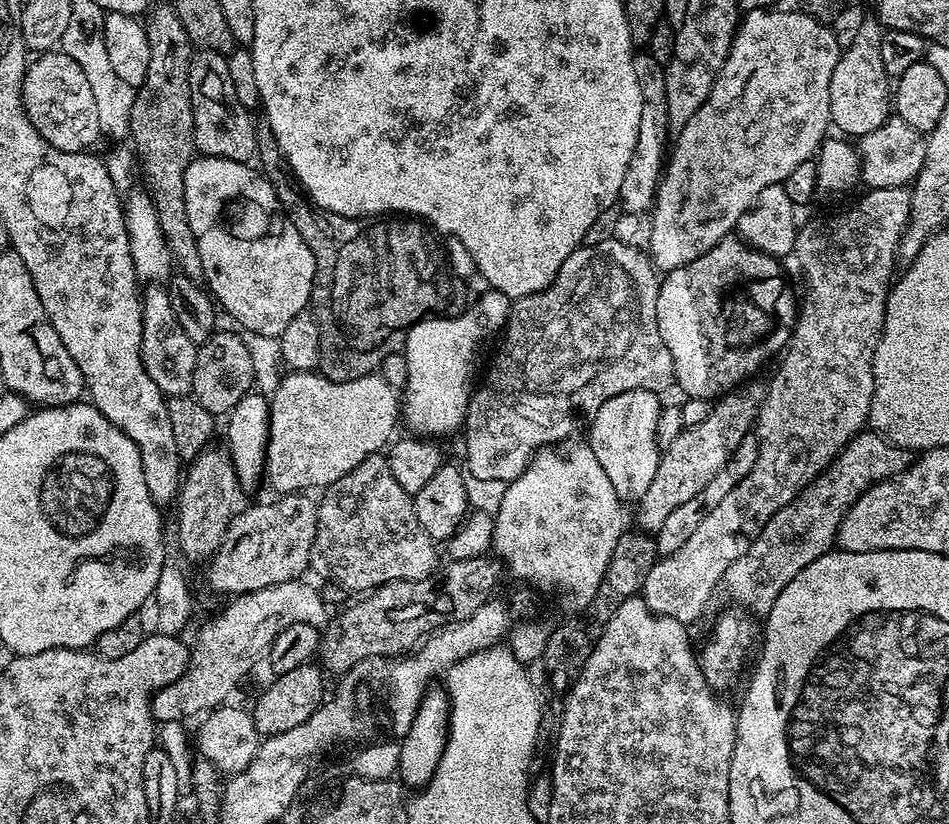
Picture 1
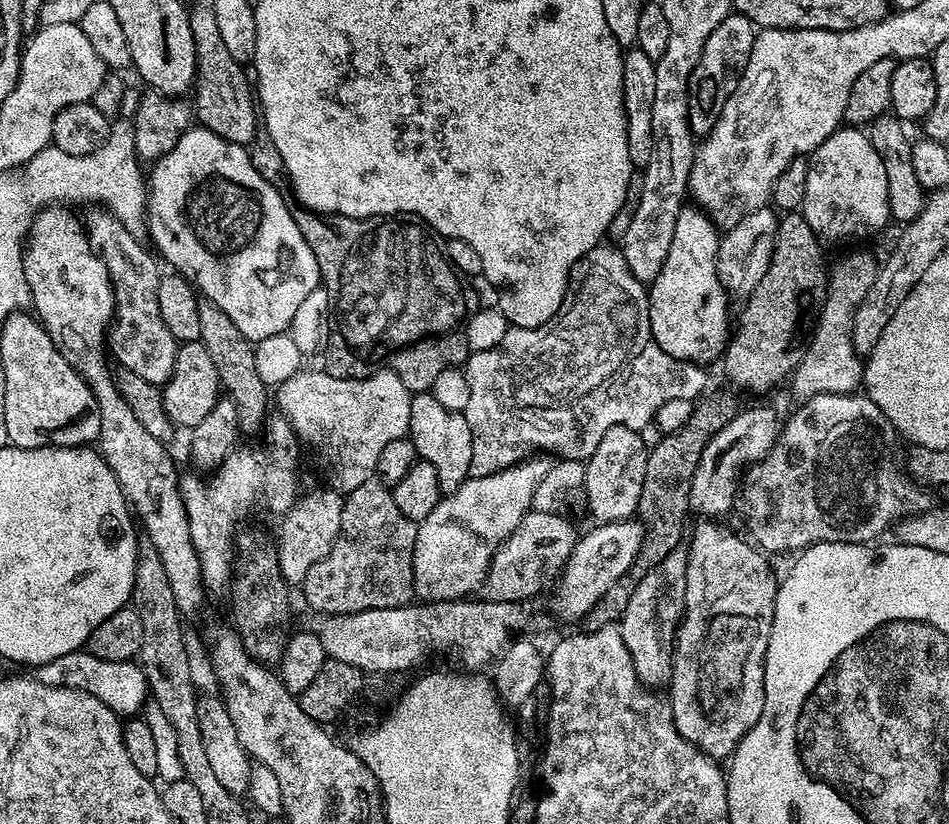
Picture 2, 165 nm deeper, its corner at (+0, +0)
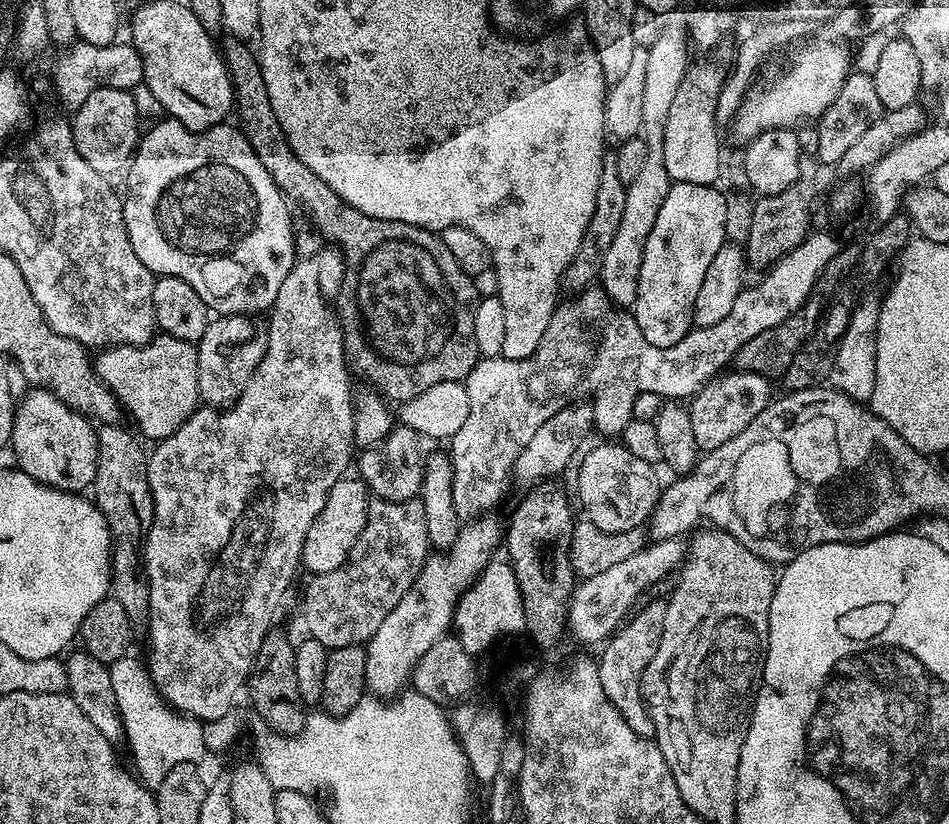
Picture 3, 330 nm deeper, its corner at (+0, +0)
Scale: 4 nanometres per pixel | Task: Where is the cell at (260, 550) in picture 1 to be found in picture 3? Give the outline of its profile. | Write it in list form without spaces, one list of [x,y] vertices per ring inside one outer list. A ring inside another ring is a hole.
[[[342,478],[330,490],[330,494],[326,498],[326,506],[322,506],[318,518],[314,518],[314,522],[306,534],[300,558],[303,567],[309,568],[309,573],[326,574],[330,570],[338,570],[338,566],[347,562],[358,534],[362,534],[368,517],[370,491],[361,479],[348,479]]]

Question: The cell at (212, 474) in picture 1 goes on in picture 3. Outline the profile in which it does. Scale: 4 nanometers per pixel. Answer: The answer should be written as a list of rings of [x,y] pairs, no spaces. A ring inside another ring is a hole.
[[[219,315],[209,321],[206,332],[196,342],[196,353],[198,354],[198,390],[201,401],[209,407],[225,408],[234,404],[241,396],[242,390],[249,384],[258,362],[265,356],[265,348],[268,345],[267,327],[258,324],[249,315]]]

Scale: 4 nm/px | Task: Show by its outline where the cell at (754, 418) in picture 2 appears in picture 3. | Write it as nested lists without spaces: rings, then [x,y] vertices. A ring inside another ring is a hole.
[[[739,370],[717,374],[703,384],[687,405],[697,449],[717,448],[722,442],[730,442],[730,438],[742,434],[742,430],[746,430],[746,426],[750,426],[773,399],[774,393],[768,384],[771,384],[769,377]]]

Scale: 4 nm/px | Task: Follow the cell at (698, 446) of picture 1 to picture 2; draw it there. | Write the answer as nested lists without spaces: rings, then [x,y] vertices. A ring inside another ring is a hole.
[[[788,214],[783,217],[777,223],[776,226],[776,244],[772,247],[772,257],[770,258],[770,262],[768,263],[768,269],[764,274],[762,274],[762,278],[757,284],[754,286],[754,290],[749,292],[746,299],[743,301],[744,309],[740,312],[740,325],[735,325],[734,335],[731,337],[730,343],[726,349],[726,355],[723,357],[722,364],[725,364],[728,367],[728,376],[733,380],[736,384],[741,384],[744,388],[749,388],[752,392],[764,392],[767,388],[772,388],[775,384],[780,384],[789,379],[792,373],[796,371],[796,365],[800,363],[800,357],[802,355],[801,349],[798,347],[796,349],[796,331],[800,328],[800,296],[796,292],[808,292],[811,288],[821,287],[822,281],[825,279],[825,264],[824,264],[824,252],[820,249],[822,246],[822,240],[819,236],[816,236],[814,230],[804,221],[804,217],[800,214]]]

